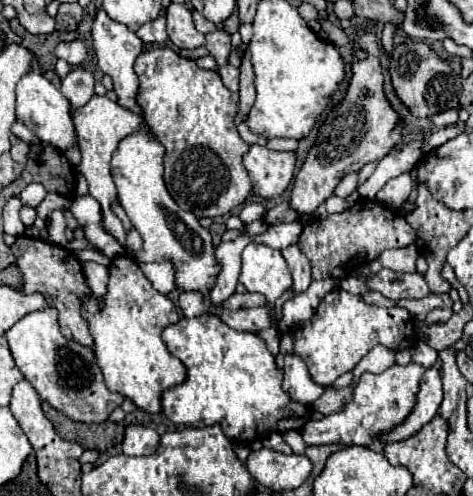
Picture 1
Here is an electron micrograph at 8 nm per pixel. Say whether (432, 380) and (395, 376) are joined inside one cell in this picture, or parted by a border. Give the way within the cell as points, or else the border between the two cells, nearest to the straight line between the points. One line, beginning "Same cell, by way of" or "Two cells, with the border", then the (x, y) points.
Two cells, with the border (378, 443), (379, 438), (384, 433), (389, 433), (398, 425), (404, 423), (408, 415), (414, 410), (417, 403), (420, 381), (426, 372), (426, 368)

